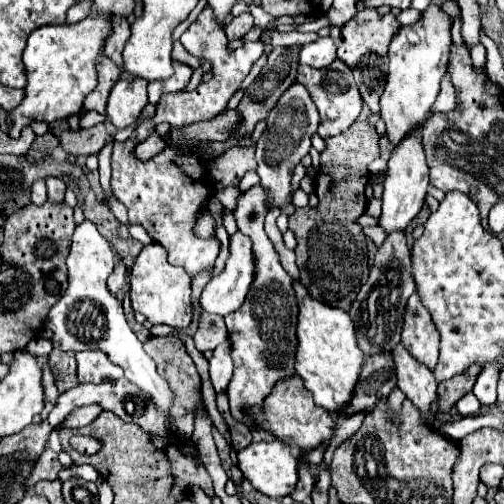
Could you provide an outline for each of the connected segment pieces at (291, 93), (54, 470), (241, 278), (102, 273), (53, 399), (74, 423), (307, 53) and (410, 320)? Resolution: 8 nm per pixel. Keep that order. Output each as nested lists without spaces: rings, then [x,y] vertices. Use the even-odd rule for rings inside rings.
[[[291,85],[283,97],[277,101],[277,107],[267,117],[267,129],[257,141],[257,175],[261,177],[261,187],[267,191],[269,211],[279,209],[285,215],[295,213],[295,205],[291,201],[293,195],[293,167],[309,153],[311,135],[317,133],[319,115],[309,99],[309,93],[301,85]]]
[[[45,449],[33,469],[33,475],[29,475],[29,489],[33,489],[33,485],[41,479],[57,479],[57,473],[61,471],[61,463],[57,459],[57,453]]]
[[[237,231],[235,235],[229,237],[229,257],[227,257],[225,269],[219,275],[215,275],[203,289],[203,303],[201,303],[203,309],[207,313],[215,313],[215,315],[221,315],[221,317],[235,313],[243,305],[243,301],[245,301],[245,297],[247,297],[247,293],[253,285],[253,279],[255,279],[253,243],[247,235]]]
[[[83,221],[81,225],[77,225],[73,233],[71,253],[67,257],[67,267],[69,287],[57,301],[57,305],[51,307],[47,317],[49,329],[53,331],[53,345],[57,345],[61,351],[101,349],[109,353],[109,359],[125,369],[125,377],[153,399],[157,411],[163,415],[171,415],[175,393],[169,383],[157,373],[153,359],[143,351],[143,343],[135,337],[129,323],[125,321],[121,303],[107,291],[107,277],[113,273],[115,261],[111,245],[91,221]]]
[[[43,363],[41,369],[43,369],[43,389],[45,389],[45,407],[43,407],[43,411],[41,411],[41,417],[45,419],[45,417],[49,415],[49,411],[53,409],[53,403],[57,403],[59,391],[57,391],[57,387],[55,387],[55,383],[53,383],[53,373],[51,373],[51,369],[47,367],[47,363]]]
[[[97,405],[79,407],[77,411],[73,411],[73,415],[69,415],[63,421],[63,425],[59,429],[79,429],[79,427],[85,427],[85,425],[93,423],[93,419],[97,419],[99,413],[101,413],[101,407],[97,407]]]
[[[319,37],[317,41],[301,47],[301,51],[299,51],[299,65],[325,69],[337,59],[335,49],[337,47],[335,47],[331,37]]]
[[[417,293],[411,295],[409,303],[407,303],[407,311],[403,317],[401,343],[411,351],[413,357],[417,357],[429,369],[433,369],[437,365],[439,331],[431,319],[431,313],[427,311],[427,307],[423,305],[423,301]]]

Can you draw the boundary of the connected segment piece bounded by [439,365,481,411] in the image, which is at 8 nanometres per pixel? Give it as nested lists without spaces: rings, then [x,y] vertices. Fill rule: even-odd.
[[[471,365],[465,373],[459,373],[449,381],[441,381],[439,383],[439,395],[441,395],[439,409],[449,411],[465,393],[469,393],[479,373],[481,373],[481,365]]]

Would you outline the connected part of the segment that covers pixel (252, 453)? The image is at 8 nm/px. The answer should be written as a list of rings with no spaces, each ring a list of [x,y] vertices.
[[[279,439],[251,443],[241,453],[237,453],[237,465],[239,465],[243,477],[249,479],[257,491],[261,491],[273,499],[283,499],[285,495],[293,493],[295,483],[297,483],[297,463],[299,461],[291,453],[291,447]]]

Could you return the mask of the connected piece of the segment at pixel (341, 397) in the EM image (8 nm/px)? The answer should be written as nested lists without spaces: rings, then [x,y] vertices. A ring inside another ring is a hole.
[[[303,297],[299,301],[297,317],[297,353],[295,353],[295,373],[303,379],[305,387],[313,393],[315,403],[335,413],[345,403],[359,379],[365,353],[359,349],[355,339],[355,329],[349,313],[329,307],[317,299]]]

